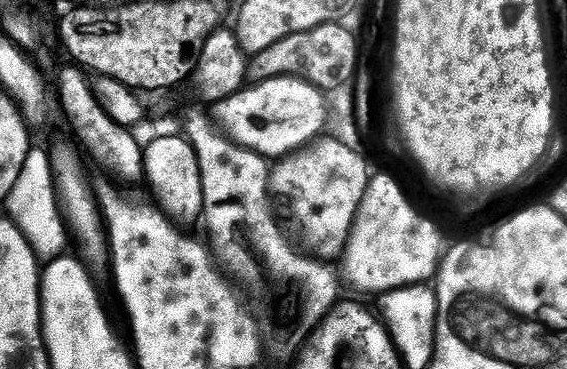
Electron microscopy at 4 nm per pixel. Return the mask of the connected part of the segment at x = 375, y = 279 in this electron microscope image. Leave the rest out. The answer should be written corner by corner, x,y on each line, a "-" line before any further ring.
372,175
341,257
344,278
359,292
382,294
430,281
442,259
434,228
411,212
391,180

